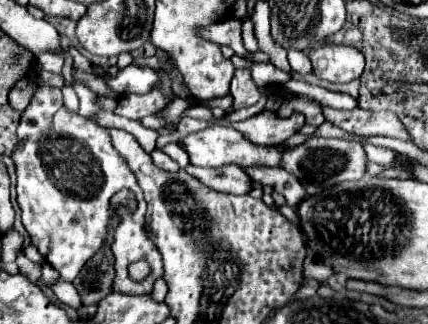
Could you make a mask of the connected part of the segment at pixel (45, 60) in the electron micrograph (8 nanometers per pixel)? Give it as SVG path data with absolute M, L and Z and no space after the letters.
M41 52L37 56L39 64L43 66L43 70L49 70L53 74L61 74L61 68L63 68L63 56L59 54L53 54L53 52Z

